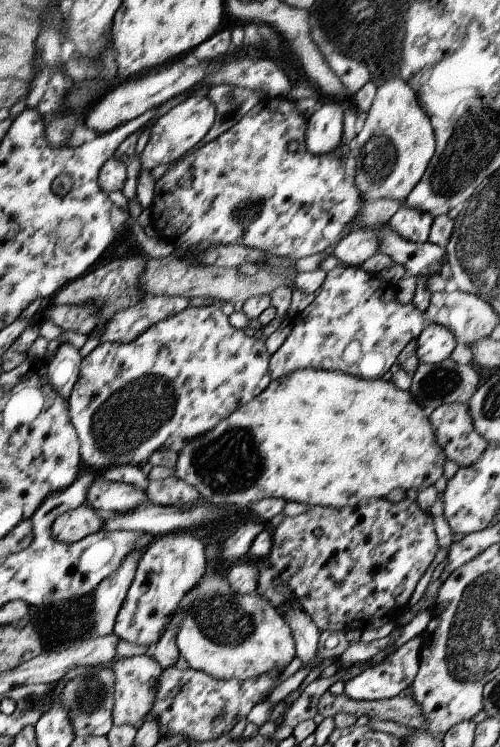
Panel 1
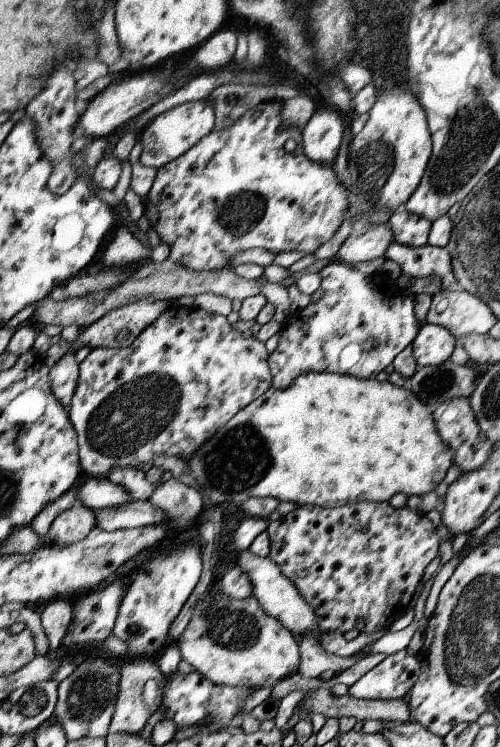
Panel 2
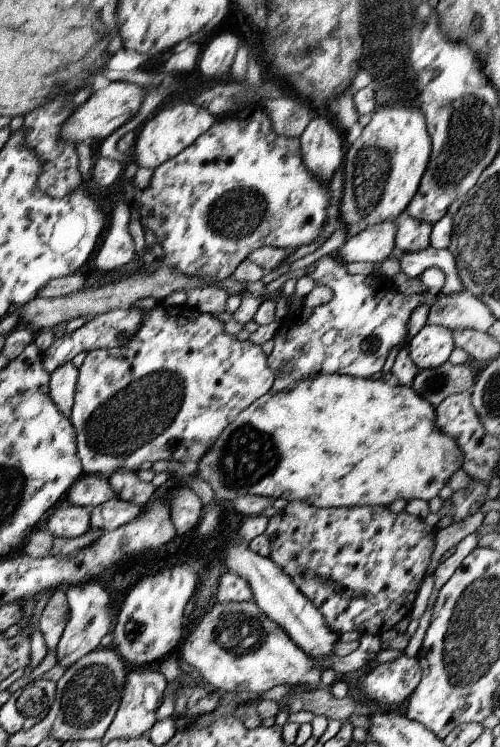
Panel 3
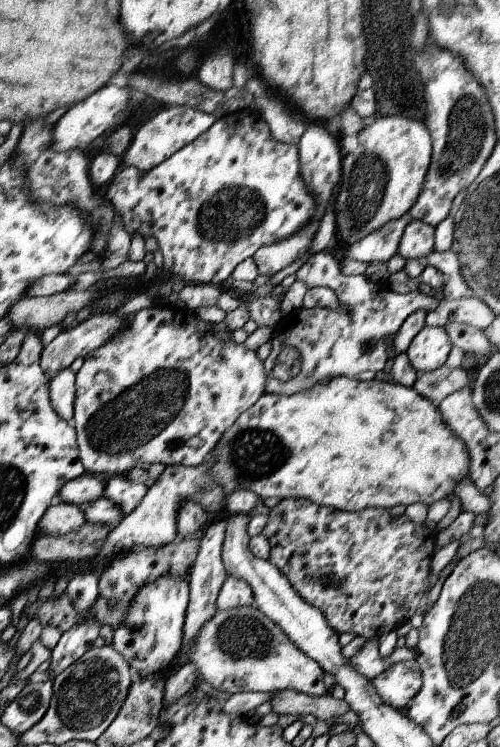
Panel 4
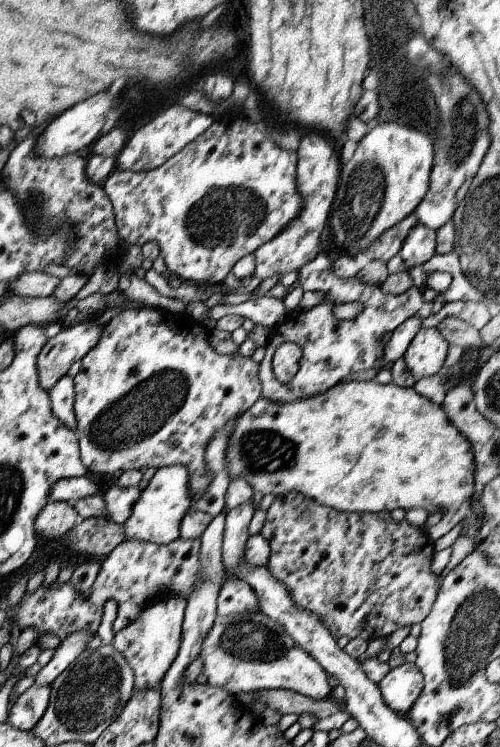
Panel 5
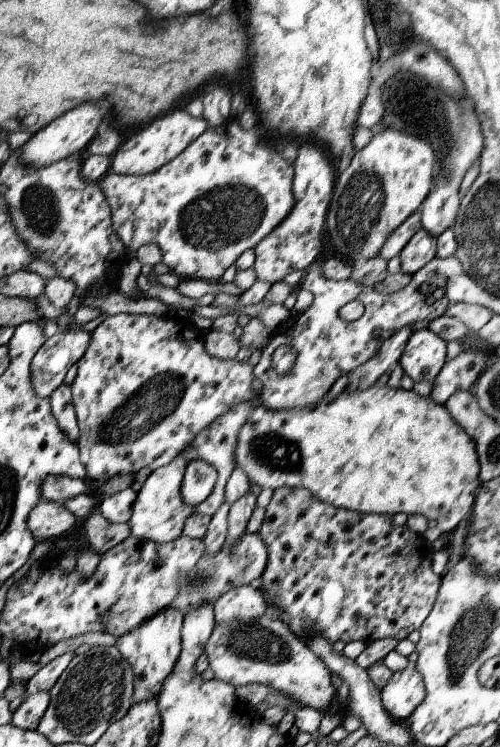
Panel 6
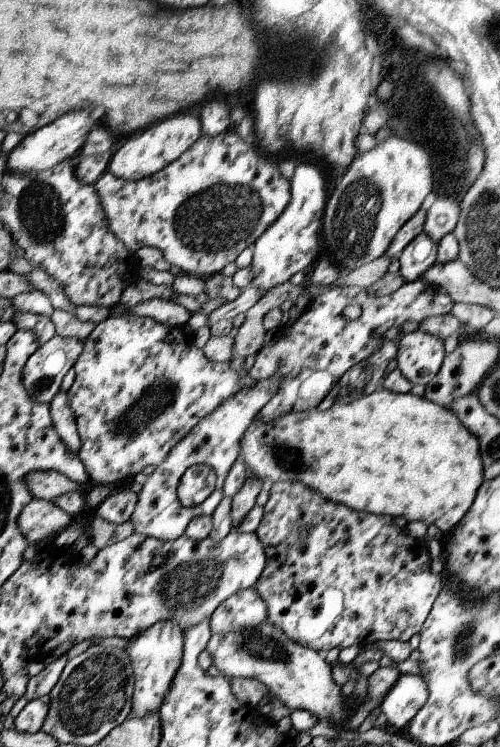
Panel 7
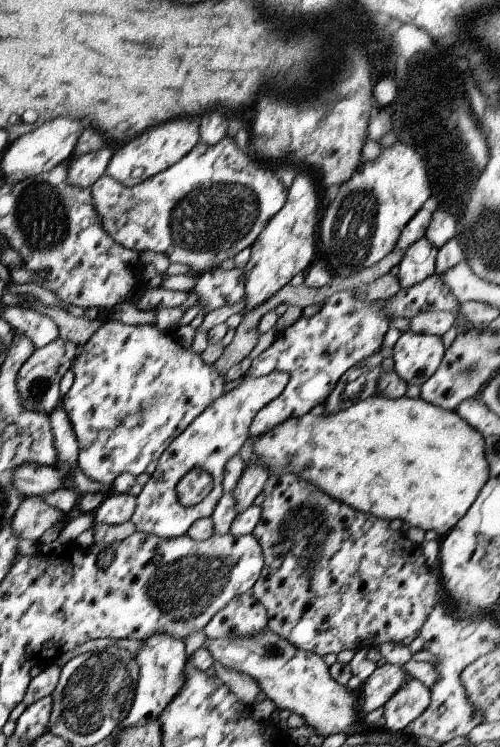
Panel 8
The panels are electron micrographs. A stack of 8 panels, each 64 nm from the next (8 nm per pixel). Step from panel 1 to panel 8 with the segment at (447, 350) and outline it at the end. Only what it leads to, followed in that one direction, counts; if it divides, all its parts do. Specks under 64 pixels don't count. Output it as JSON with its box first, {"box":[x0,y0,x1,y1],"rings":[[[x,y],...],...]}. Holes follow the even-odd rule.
{"box":[390,334,445,386],"rings":[[[401,334],[390,355],[394,371],[409,385],[421,386],[438,370],[445,354],[442,337],[431,334]]]}

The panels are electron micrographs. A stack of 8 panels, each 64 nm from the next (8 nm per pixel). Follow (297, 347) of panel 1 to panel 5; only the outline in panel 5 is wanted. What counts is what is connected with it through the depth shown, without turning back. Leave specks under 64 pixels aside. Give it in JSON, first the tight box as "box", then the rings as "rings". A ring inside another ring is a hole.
{"box":[258,254,445,402],"rings":[[[318,254],[312,262],[308,262],[304,268],[300,268],[297,284],[302,290],[314,290],[323,292],[324,299],[310,309],[294,309],[287,312],[281,323],[278,323],[270,331],[266,353],[259,364],[258,378],[262,382],[262,398],[270,402],[296,402],[314,398],[324,394],[335,384],[344,380],[344,376],[362,372],[369,368],[380,371],[384,368],[384,346],[393,332],[408,318],[426,319],[438,314],[445,298],[432,298],[425,289],[412,286],[406,292],[399,295],[382,292],[380,285],[368,286],[356,277],[338,278],[332,270],[332,260],[326,254]],[[346,302],[360,302],[362,312],[352,321],[338,320],[334,315],[334,308]],[[283,342],[295,342],[302,348],[302,357],[299,360],[299,369],[286,384],[276,379],[272,371],[272,356],[282,346]]]}

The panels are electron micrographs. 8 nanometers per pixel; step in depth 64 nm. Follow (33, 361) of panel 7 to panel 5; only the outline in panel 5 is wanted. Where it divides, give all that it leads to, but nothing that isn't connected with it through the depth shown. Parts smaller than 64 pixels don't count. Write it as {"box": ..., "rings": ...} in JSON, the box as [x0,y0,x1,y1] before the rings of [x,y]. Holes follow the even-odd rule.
{"box":[37,320,104,390],"rings":[[[96,320],[71,324],[46,341],[37,358],[37,370],[40,372],[42,390],[50,390],[67,375],[74,362],[82,360],[85,354],[96,346],[104,325]]]}

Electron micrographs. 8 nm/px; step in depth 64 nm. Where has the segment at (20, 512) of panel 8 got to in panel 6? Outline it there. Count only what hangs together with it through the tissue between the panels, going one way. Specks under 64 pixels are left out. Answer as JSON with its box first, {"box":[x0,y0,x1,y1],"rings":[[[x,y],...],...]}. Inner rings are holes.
{"box":[29,499,79,541],"rings":[[[41,499],[37,508],[29,514],[29,529],[33,531],[34,538],[38,541],[57,540],[59,537],[79,524],[75,514],[65,507],[63,503],[46,501]]]}

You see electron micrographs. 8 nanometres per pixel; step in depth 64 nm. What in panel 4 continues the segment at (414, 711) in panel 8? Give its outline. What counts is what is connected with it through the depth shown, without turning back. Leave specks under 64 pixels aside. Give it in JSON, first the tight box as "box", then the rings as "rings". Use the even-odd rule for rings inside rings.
{"box":[371,659,422,712],"rings":[[[412,659],[391,664],[371,682],[384,704],[404,712],[414,695],[420,692],[422,674],[416,659]]]}

